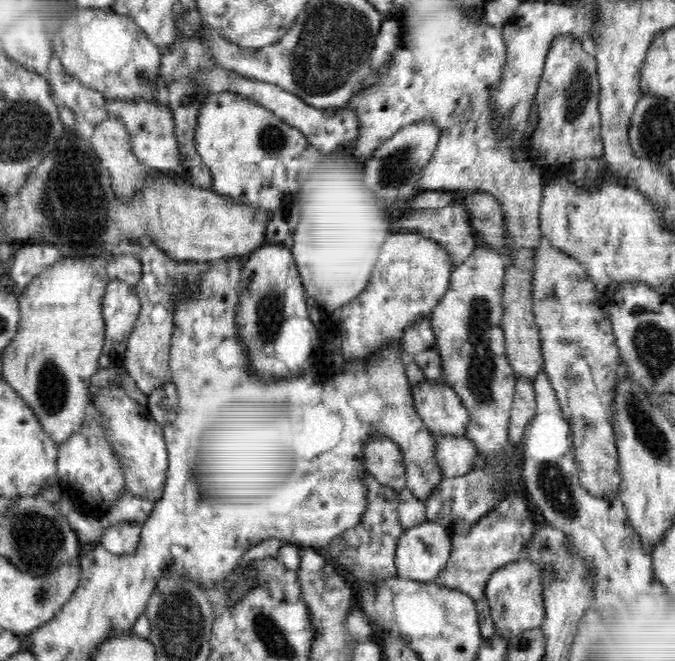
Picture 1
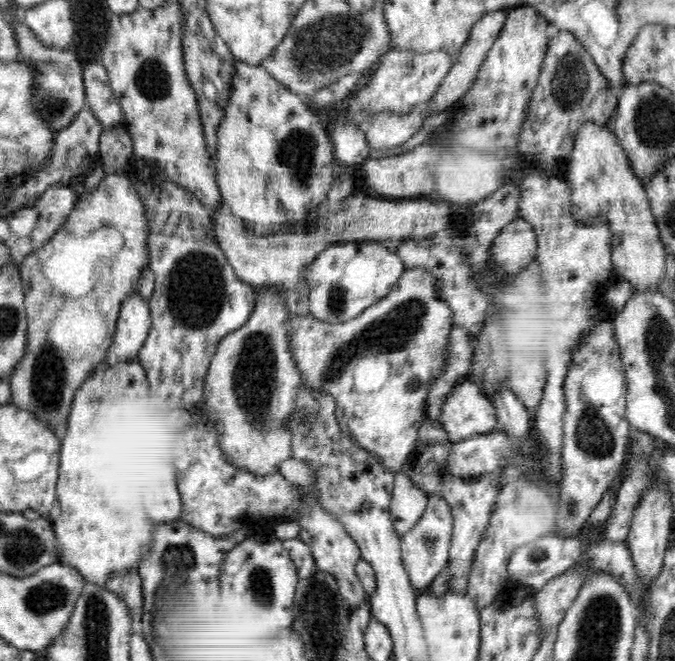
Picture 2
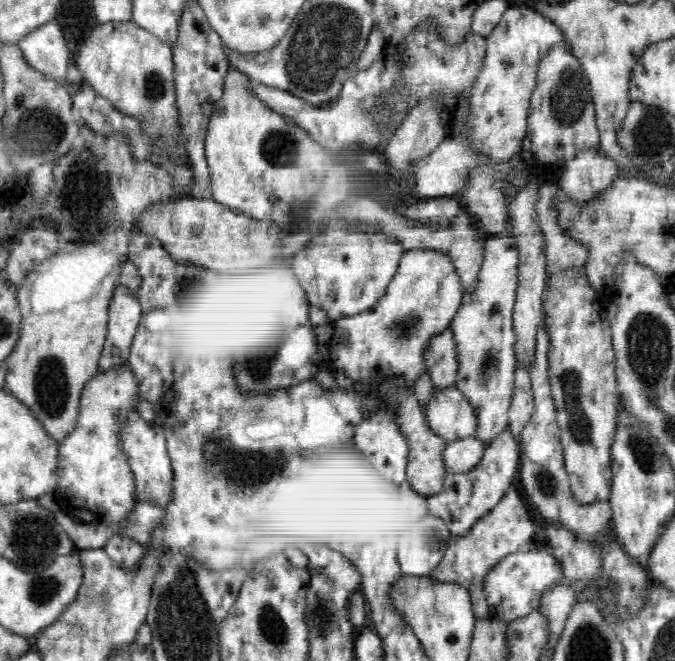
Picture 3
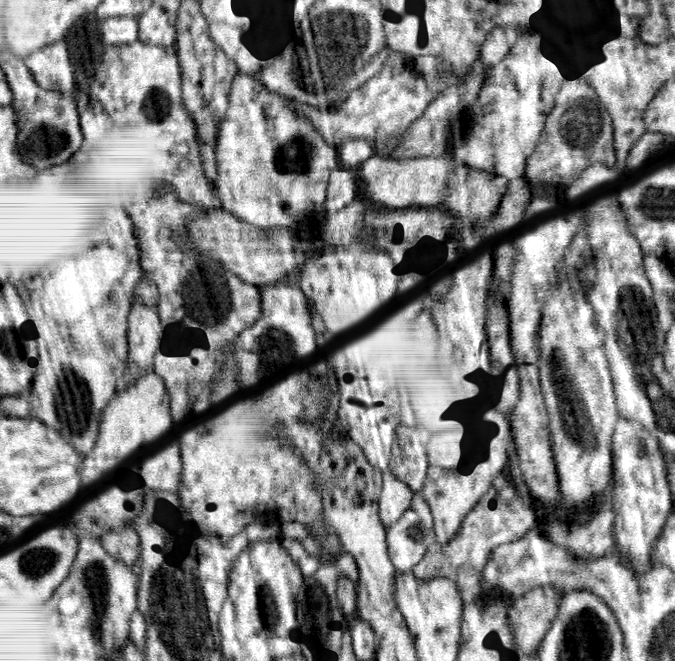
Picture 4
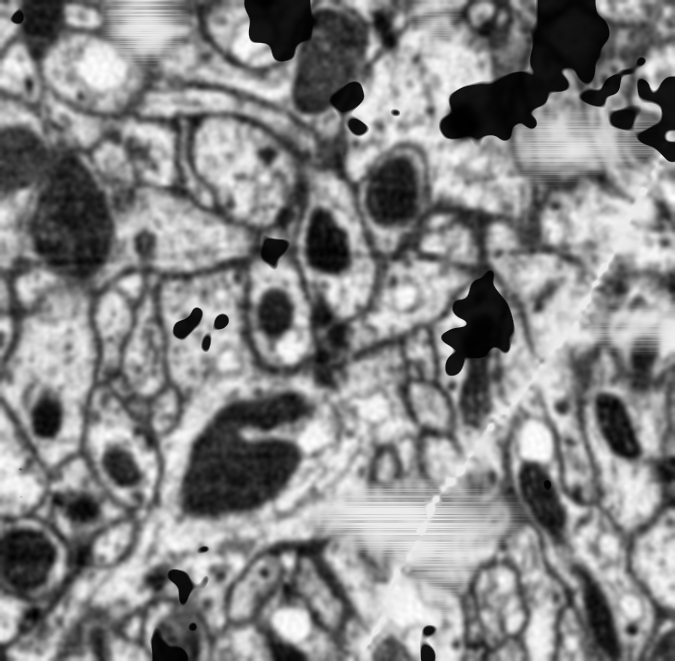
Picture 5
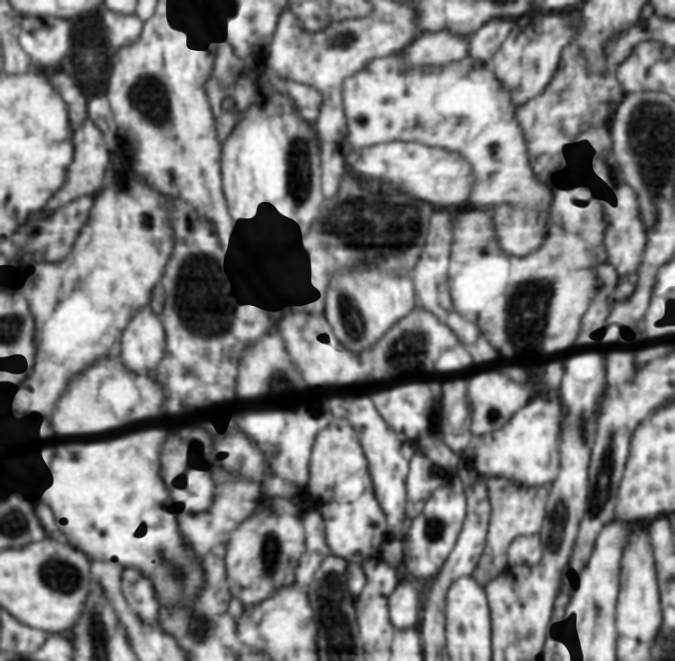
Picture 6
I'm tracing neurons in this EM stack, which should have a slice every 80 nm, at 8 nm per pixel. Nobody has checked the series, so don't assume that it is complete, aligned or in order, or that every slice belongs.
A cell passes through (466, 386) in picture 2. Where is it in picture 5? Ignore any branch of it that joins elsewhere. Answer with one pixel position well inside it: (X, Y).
(431, 407)

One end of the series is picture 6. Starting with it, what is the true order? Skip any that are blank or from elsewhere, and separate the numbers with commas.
6, 2, 4, 3, 1, 5

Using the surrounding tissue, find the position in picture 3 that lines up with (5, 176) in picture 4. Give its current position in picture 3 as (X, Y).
(4, 166)

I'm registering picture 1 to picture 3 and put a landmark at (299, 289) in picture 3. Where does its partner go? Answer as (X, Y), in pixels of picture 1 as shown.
(294, 275)

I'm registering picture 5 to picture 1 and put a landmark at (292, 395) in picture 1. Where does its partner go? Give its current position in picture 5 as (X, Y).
(293, 392)

